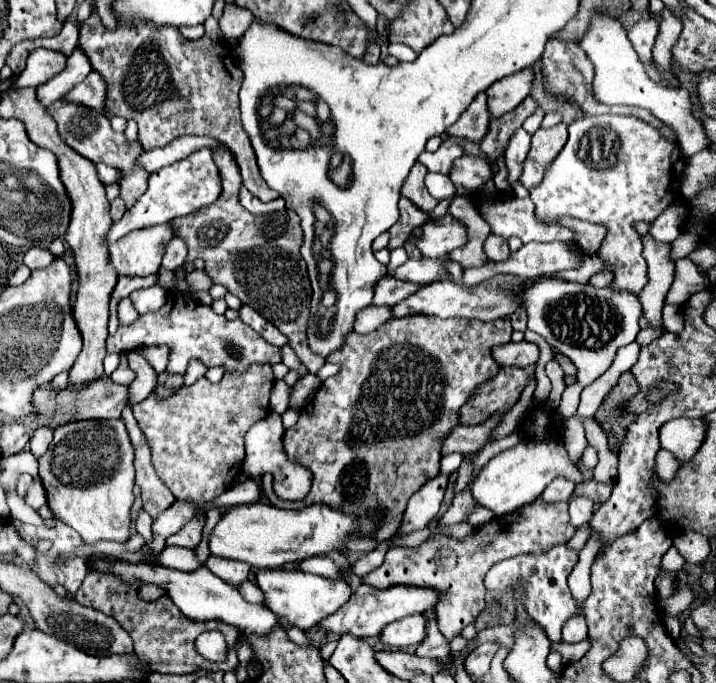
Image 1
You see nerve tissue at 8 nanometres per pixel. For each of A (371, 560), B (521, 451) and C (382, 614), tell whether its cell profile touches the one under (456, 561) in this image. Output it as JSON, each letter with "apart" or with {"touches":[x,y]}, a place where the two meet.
{"A":{"touches":[379,565]},"B":{"touches":[518,508]},"C":{"touches":[407,584]}}

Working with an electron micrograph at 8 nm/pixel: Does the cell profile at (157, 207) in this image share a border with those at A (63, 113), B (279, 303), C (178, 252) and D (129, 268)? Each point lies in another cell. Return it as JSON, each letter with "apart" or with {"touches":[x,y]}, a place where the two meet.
{"A":{"touches":[142,194]},"B":{"touches":[215,199]},"C":"apart","D":{"touches":[139,228]}}

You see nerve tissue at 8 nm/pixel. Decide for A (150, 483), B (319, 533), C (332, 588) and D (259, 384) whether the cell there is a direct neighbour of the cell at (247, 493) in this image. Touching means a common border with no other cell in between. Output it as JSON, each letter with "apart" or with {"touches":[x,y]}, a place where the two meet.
{"A":"apart","B":{"touches":[242,504]},"C":"apart","D":{"touches":[223,493]}}

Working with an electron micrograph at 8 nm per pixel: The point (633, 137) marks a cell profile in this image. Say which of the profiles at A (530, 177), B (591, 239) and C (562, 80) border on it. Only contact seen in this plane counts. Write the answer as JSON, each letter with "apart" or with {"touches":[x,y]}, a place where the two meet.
{"A":{"touches":[553,159]},"B":{"touches":[588,221]},"C":{"touches":[634,117]}}

